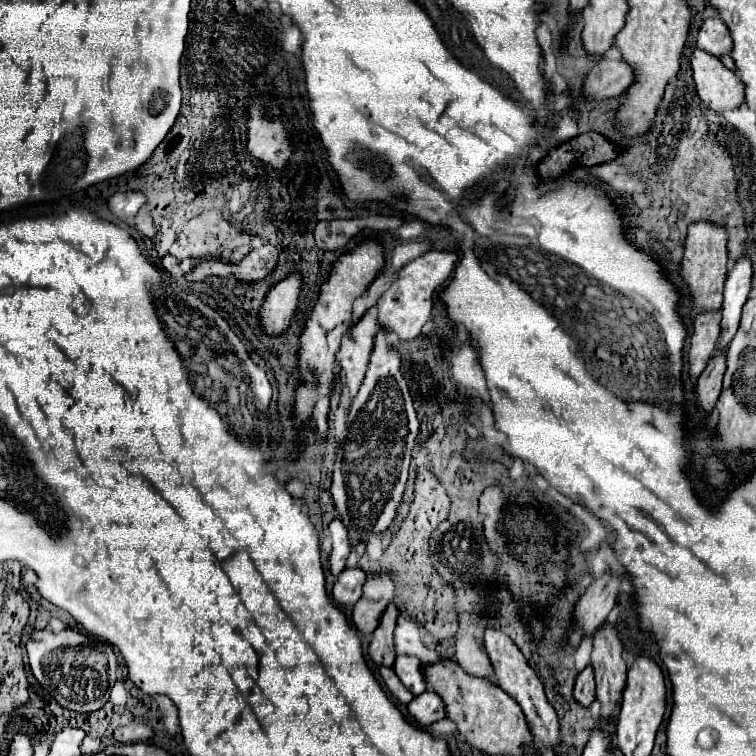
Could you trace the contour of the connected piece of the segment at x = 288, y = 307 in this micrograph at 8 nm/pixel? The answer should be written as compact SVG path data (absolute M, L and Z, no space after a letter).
M290 276L274 286L260 308L260 324L268 334L280 334L288 328L296 312L300 292L300 276Z

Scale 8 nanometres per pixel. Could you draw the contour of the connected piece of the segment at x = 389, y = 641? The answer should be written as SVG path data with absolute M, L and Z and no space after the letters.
M394 602L388 604L384 616L382 616L382 624L376 628L372 642L368 646L368 654L370 658L380 664L380 666L392 666L396 660L396 650L394 650L394 628L396 628L396 620L398 620L398 606Z

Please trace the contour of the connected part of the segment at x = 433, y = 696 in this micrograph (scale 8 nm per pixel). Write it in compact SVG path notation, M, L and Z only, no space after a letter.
M424 692L422 696L416 696L408 704L408 712L422 726L430 726L430 724L434 724L446 716L444 702L436 692Z

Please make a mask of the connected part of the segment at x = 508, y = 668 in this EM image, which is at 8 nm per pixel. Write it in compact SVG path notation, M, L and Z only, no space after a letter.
M492 628L486 630L484 646L486 646L486 654L488 654L490 662L492 662L492 668L494 668L494 674L498 678L500 688L504 688L520 704L520 708L524 710L526 722L532 728L534 738L542 740L542 744L544 744L542 750L544 748L552 748L554 750L554 740L558 740L558 718L554 716L554 708L550 708L550 702L546 700L542 682L538 680L534 670L528 666L524 654L518 650L518 646L514 646L514 642L506 634L494 632Z

